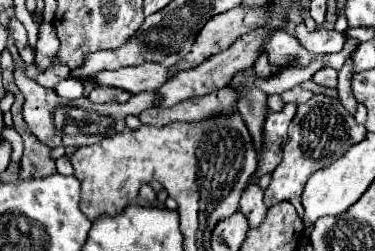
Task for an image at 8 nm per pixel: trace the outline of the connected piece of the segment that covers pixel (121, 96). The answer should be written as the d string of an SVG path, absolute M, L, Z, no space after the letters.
M94 87L88 93L88 101L94 103L126 103L130 99L130 93L122 93L122 89L98 89Z

